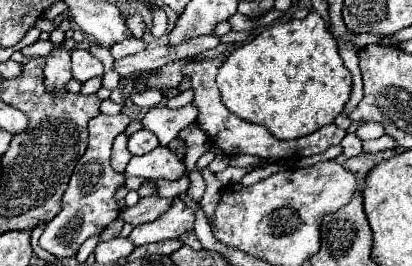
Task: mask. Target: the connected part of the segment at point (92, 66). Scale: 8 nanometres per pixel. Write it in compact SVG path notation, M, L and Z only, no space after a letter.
M86 49L72 51L72 77L78 81L88 81L96 75L104 75L104 63L90 55Z

